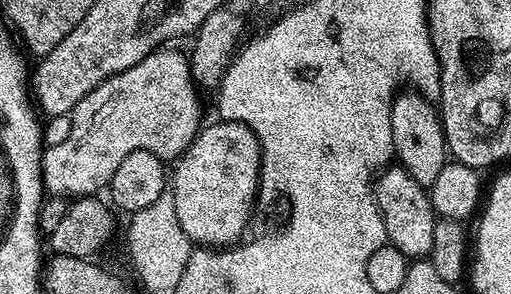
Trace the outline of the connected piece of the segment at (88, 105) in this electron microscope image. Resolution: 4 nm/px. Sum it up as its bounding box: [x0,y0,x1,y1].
[41,49,203,197]

